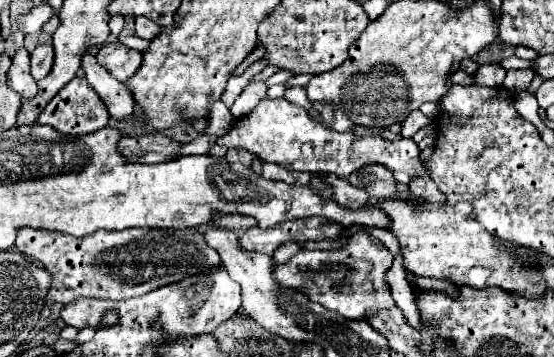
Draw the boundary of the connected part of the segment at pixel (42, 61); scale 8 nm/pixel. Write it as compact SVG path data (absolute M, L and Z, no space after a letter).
M41 44L31 54L31 76L35 80L43 80L53 66L53 46Z

